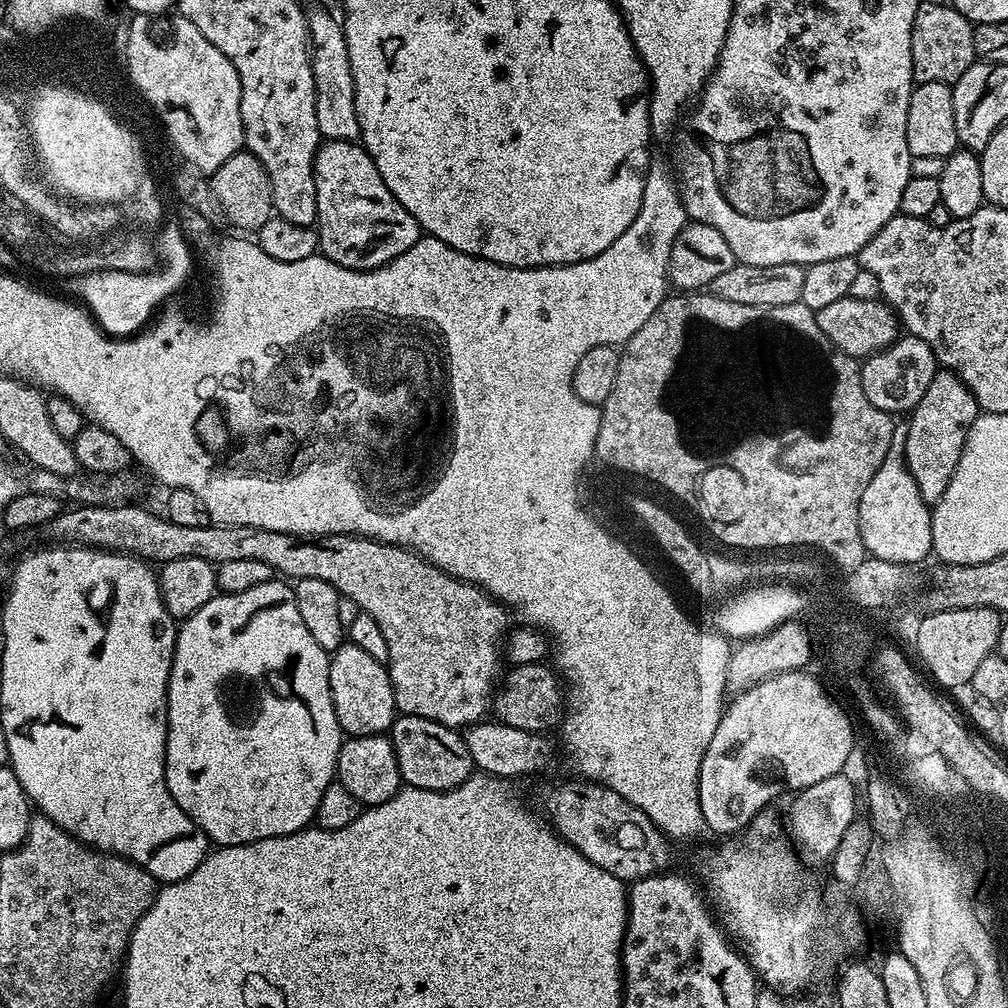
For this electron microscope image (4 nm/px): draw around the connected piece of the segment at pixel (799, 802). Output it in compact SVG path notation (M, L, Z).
M839 772L830 778L822 778L822 782L814 782L814 786L802 788L795 793L792 809L788 812L786 832L790 837L801 861L805 865L820 864L831 861L832 856L850 826L857 819L856 788L848 774Z

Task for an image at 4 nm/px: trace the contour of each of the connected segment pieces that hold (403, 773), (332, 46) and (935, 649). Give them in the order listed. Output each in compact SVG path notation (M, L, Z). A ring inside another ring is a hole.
M400 714L392 722L390 735L398 758L400 779L407 787L449 792L474 775L470 750L466 750L464 737L455 728L447 728L430 718Z
M324 8L307 13L308 43L314 74L314 115L318 117L318 130L324 140L359 141L360 127L354 106L354 78L350 70L350 56L346 50L344 25Z
M989 608L928 612L923 617L918 636L914 639L916 652L924 663L923 671L944 690L948 690L946 688L960 690L971 685L974 670L978 670L978 665L997 651L1001 623L1001 613Z

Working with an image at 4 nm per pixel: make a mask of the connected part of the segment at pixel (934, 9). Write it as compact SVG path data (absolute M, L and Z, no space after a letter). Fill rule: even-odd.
M922 2L914 14L914 26L910 38L910 54L912 55L912 79L916 84L926 82L942 82L951 85L962 78L968 67L977 62L974 50L973 24L951 3L928 4Z

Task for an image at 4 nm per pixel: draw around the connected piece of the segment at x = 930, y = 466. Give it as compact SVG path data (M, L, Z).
M937 370L926 394L922 394L922 398L907 417L904 461L908 463L908 469L918 482L918 490L928 505L935 505L942 494L946 494L946 486L950 486L950 478L954 478L958 458L962 458L970 426L974 426L980 413L974 394L970 394L962 378L947 370Z

